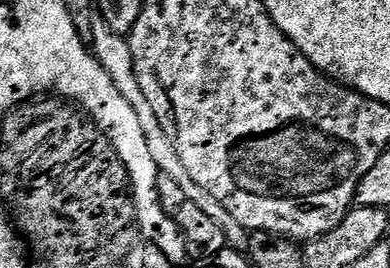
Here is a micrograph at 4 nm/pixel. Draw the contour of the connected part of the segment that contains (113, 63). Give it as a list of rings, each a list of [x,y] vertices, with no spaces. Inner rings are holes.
[[[101,17],[92,18],[91,27],[93,36],[89,39],[89,46],[95,55],[95,61],[101,64],[101,68],[105,72],[109,72],[111,85],[115,86],[117,92],[121,96],[125,96],[125,100],[132,106],[135,118],[141,123],[141,136],[143,143],[149,148],[151,165],[156,166],[160,174],[171,177],[181,188],[181,192],[185,192],[188,202],[197,204],[197,208],[203,209],[207,215],[213,216],[217,220],[217,224],[221,224],[228,243],[234,249],[240,252],[246,251],[248,249],[248,231],[244,230],[241,224],[237,224],[237,220],[233,220],[233,216],[229,216],[229,212],[225,212],[221,208],[221,204],[217,204],[217,200],[213,200],[213,196],[209,196],[209,192],[205,192],[205,188],[201,188],[201,184],[195,183],[193,176],[189,176],[189,171],[185,169],[185,164],[181,164],[181,156],[177,156],[177,148],[173,148],[173,140],[169,140],[169,136],[165,136],[165,128],[161,128],[161,120],[157,120],[153,108],[149,105],[149,99],[146,98],[145,92],[141,92],[141,84],[137,84],[137,72],[133,68],[130,41],[124,35],[113,32],[109,28],[109,24],[105,24],[105,20]]]

